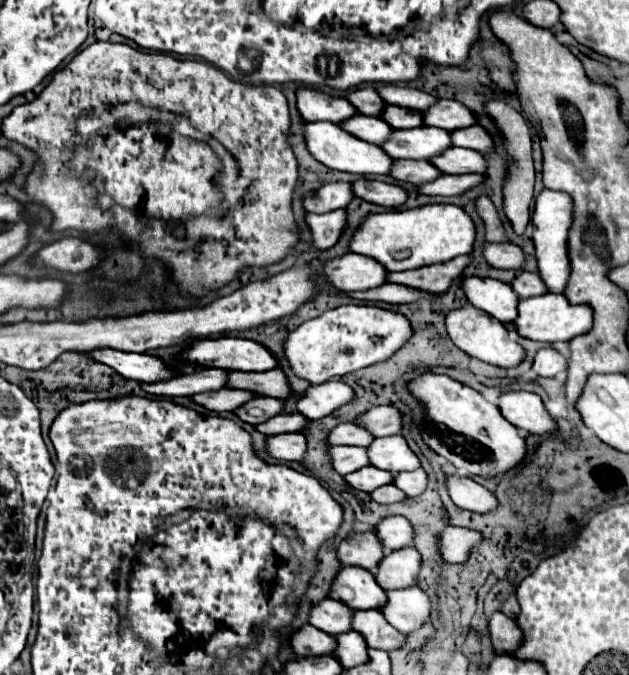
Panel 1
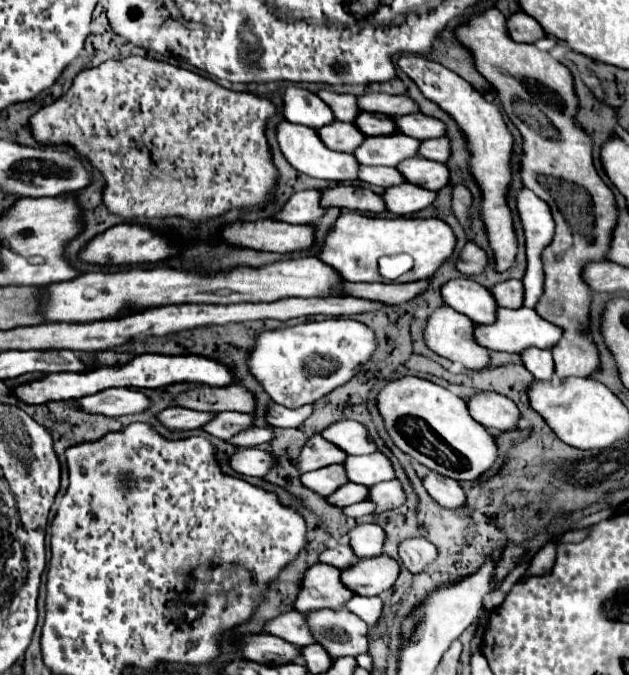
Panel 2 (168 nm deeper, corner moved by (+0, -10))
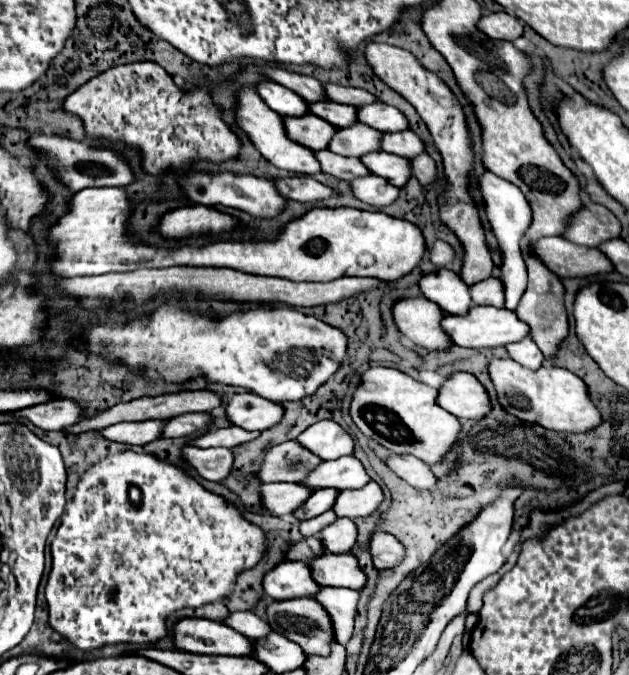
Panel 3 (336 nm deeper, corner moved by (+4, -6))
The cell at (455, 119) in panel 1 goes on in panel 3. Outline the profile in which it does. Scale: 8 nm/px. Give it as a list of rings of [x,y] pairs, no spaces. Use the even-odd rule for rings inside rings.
[[[377,102],[359,108],[359,122],[369,124],[381,132],[403,132],[409,130],[409,120],[395,106]]]

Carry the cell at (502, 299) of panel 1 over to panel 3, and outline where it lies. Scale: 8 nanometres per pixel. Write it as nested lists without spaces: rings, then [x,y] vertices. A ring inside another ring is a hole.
[[[447,268],[425,274],[419,288],[425,298],[439,304],[447,314],[463,316],[471,308],[471,288],[461,280],[459,274]]]

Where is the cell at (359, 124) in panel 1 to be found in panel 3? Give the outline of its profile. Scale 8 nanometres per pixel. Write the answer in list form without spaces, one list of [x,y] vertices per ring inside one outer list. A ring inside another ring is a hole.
[[[313,114],[299,116],[299,118],[287,116],[283,120],[285,120],[285,130],[289,132],[289,136],[293,136],[293,140],[297,140],[299,144],[305,144],[307,148],[313,148],[315,152],[327,150],[331,138],[337,132],[333,124]]]

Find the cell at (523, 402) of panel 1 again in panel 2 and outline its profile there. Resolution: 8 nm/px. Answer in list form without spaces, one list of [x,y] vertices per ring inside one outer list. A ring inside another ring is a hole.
[[[477,392],[469,396],[467,408],[473,420],[497,434],[517,428],[521,416],[515,402],[499,392]]]

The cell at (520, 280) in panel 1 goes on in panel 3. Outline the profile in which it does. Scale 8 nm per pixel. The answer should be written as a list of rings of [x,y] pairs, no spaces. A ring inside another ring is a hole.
[[[487,278],[471,286],[473,304],[491,304],[495,308],[503,308],[505,304],[505,288],[499,278]]]

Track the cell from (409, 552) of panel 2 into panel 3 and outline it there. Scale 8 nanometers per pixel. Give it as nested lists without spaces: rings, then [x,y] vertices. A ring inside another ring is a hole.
[[[377,530],[371,538],[371,554],[375,568],[385,570],[397,566],[405,558],[405,546],[393,534]]]

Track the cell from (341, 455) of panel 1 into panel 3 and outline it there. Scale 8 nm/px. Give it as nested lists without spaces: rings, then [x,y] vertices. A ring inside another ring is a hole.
[[[271,482],[263,484],[261,496],[265,498],[265,508],[275,516],[293,514],[311,496],[313,488],[305,488],[299,482]]]

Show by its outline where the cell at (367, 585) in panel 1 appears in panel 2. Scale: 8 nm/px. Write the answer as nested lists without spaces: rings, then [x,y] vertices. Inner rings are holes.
[[[319,562],[305,570],[305,580],[301,582],[301,596],[297,596],[297,604],[293,604],[293,610],[335,610],[343,608],[351,596],[353,592],[341,582],[341,570]]]

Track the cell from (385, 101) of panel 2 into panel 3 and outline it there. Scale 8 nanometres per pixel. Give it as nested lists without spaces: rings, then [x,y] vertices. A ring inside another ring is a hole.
[[[325,84],[325,90],[329,92],[331,102],[349,104],[349,106],[355,106],[355,108],[377,102],[377,96],[373,96],[371,92],[361,90],[361,88],[345,88],[345,86],[339,86],[339,84]]]

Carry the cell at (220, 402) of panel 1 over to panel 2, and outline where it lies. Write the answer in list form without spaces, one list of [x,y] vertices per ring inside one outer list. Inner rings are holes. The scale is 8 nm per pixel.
[[[169,406],[157,414],[157,420],[171,432],[187,432],[207,424],[213,416],[215,416],[213,412],[197,412],[179,406]]]

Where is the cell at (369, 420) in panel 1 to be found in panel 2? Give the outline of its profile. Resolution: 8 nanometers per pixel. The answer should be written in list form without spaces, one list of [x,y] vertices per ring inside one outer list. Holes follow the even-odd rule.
[[[355,420],[335,422],[327,426],[321,436],[347,454],[371,454],[375,450],[375,444],[369,440],[365,426]]]

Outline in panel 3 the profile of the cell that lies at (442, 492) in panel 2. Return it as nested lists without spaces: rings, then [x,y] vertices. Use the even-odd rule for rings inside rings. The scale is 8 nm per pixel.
[[[393,454],[393,456],[387,460],[387,466],[389,466],[397,476],[401,476],[405,482],[409,482],[413,488],[433,490],[433,488],[437,486],[435,474],[433,474],[431,468],[429,468],[425,462],[421,462],[419,458]]]

